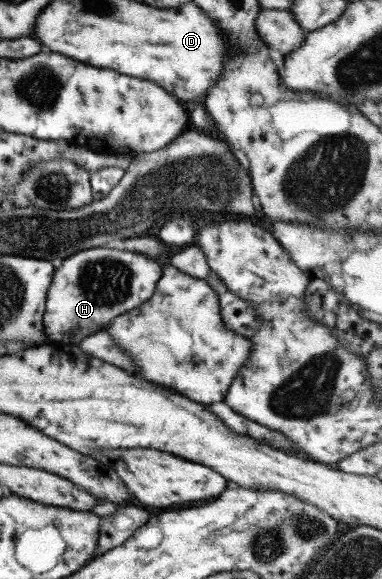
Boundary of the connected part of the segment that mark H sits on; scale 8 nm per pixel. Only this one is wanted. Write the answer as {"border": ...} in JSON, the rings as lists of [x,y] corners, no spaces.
{"border":[[[91,248],[65,258],[53,276],[46,293],[42,316],[46,338],[63,344],[77,345],[78,341],[103,330],[112,318],[143,304],[155,291],[161,277],[159,260],[149,260],[143,254],[114,248]]]}

